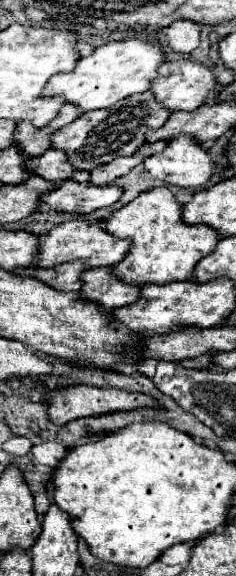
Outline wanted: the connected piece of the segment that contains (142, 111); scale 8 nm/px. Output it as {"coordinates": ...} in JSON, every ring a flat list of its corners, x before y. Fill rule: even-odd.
{"coordinates":[[152,92,134,94,132,98,120,100,116,106,108,110,92,110,78,116,72,124,56,130,52,134,52,146,60,148,68,154,68,162,78,170,92,170,98,164,108,164,114,156,132,156,136,148,144,144,146,130,156,130,168,120,170,112,164,110,154,98]]}

